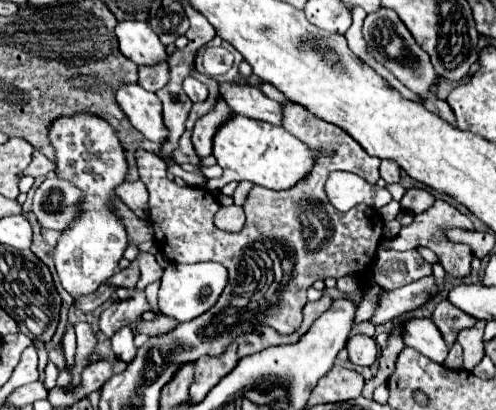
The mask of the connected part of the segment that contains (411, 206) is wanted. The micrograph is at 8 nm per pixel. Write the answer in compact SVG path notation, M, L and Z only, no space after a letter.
M407 190L403 200L401 200L401 208L409 214L419 214L419 212L425 212L427 208L431 208L431 202L435 202L435 196L427 190Z

